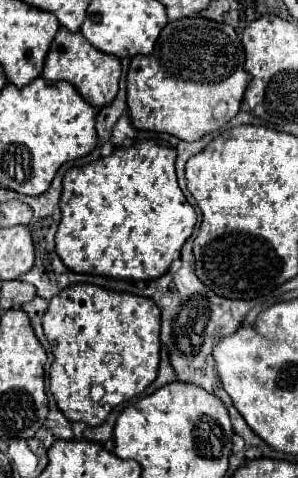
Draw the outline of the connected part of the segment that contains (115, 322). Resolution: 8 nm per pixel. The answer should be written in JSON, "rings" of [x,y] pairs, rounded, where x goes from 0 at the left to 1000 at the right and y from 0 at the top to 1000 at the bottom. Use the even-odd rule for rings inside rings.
{"rings":[[[299,592],[238,596],[164,630],[164,646],[144,659],[144,688],[185,747],[164,776],[171,822],[205,864],[238,885],[272,881],[305,893],[339,889],[352,872],[379,860],[379,851],[480,822],[493,805],[513,801],[527,789],[540,659],[507,626],[359,609]]]}

